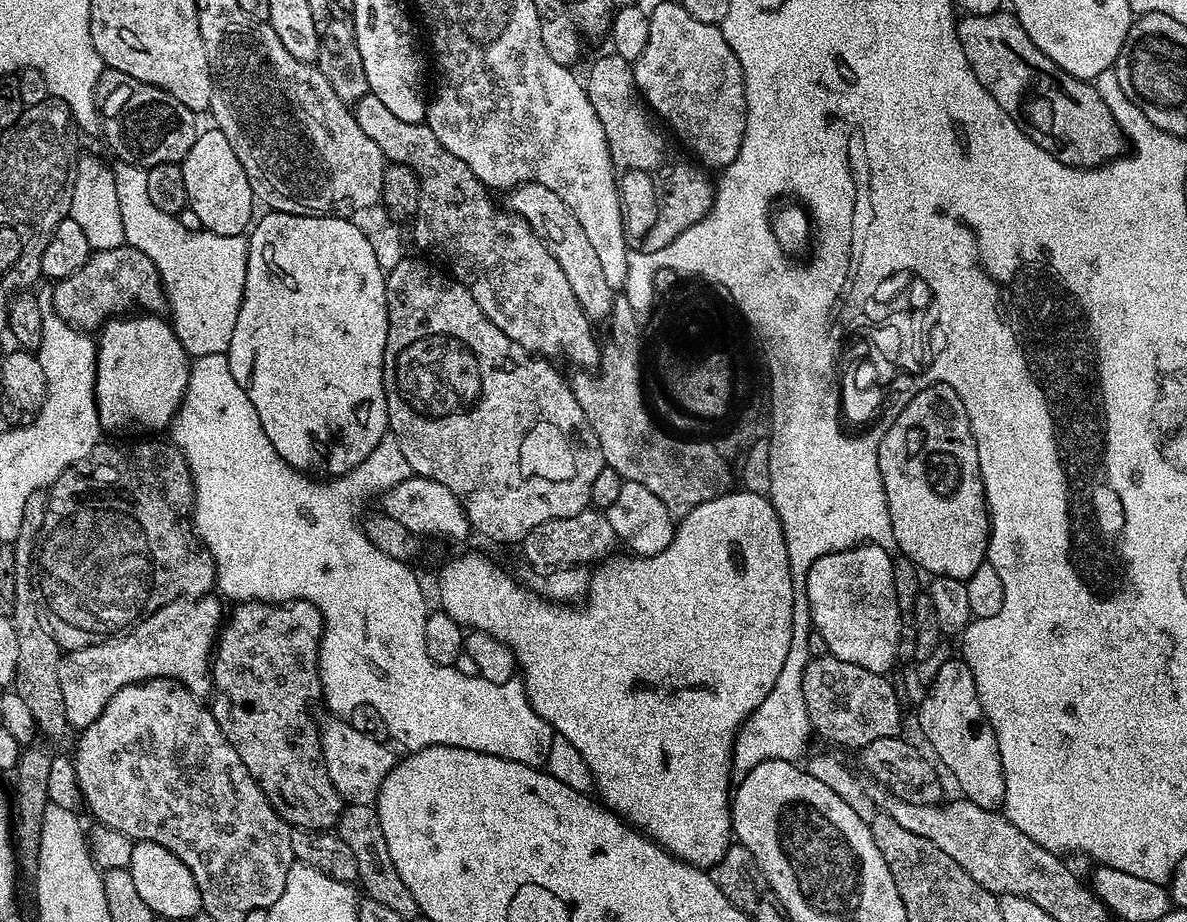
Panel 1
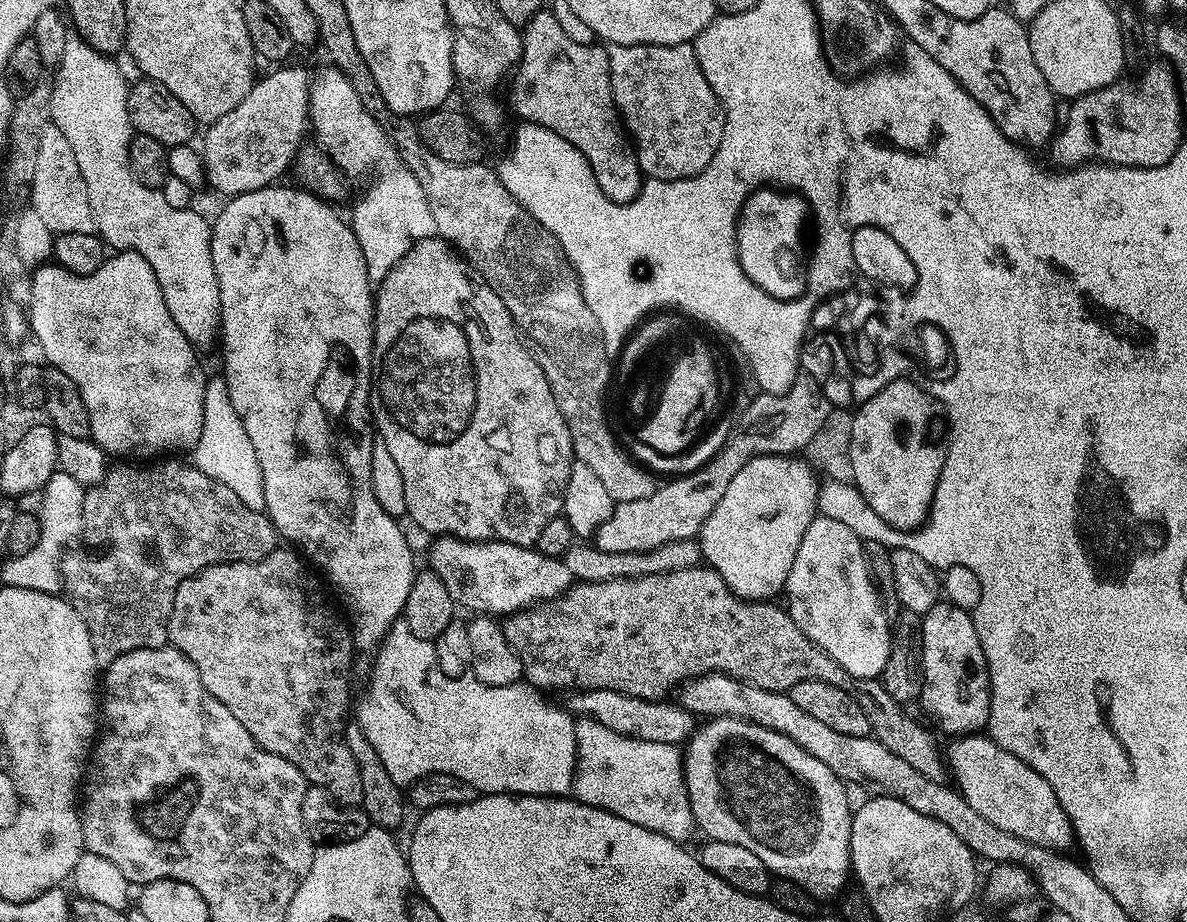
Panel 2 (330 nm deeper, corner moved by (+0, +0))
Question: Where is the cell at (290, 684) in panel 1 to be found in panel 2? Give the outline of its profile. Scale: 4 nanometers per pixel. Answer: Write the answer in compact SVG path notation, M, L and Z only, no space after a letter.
M280 546L261 560L215 564L183 580L174 594L174 606L170 610L168 623L168 638L171 647L179 650L186 658L190 658L190 662L198 670L198 678L202 678L202 686L205 690L214 694L214 698L218 698L218 702L222 702L222 706L226 706L226 710L230 710L230 714L234 714L234 718L238 718L238 722L246 726L246 730L254 738L254 742L258 742L258 746L270 750L270 754L278 754L288 762L294 762L294 766L302 770L309 785L324 788L338 803L356 806L362 798L362 778L358 775L358 762L354 762L354 754L350 754L350 746L344 737L344 725L349 719L348 674L352 670L352 656L354 657L352 633L349 625L343 624L332 613L331 606L324 601L319 586L312 581L311 574L304 569L305 561L295 551L292 553L287 550L292 551Z

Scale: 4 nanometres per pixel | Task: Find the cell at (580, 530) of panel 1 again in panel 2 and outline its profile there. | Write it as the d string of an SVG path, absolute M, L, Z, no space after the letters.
M695 539L671 540L649 552L607 552L592 542L576 542L563 554L569 577L576 582L606 582L639 576L657 576L663 572L695 568L701 563L700 545Z

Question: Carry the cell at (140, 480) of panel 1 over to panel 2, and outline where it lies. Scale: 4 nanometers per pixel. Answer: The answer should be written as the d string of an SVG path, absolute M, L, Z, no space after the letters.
M168 458L151 464L154 465L121 464L122 466L118 468L113 467L105 473L105 478L101 484L97 484L85 491L84 530L82 533L84 549L81 552L65 551L60 562L63 595L74 606L74 610L78 610L78 614L82 614L82 622L86 622L86 630L90 630L90 646L94 646L94 658L97 665L100 666L106 666L110 662L114 662L114 658L122 658L122 654L130 654L130 650L163 648L169 643L168 623L170 622L170 610L174 606L174 594L183 580L215 564L261 560L275 552L278 547L277 530L267 515L258 510L250 510L250 506L246 506L246 502L242 502L242 498L238 498L238 494L234 494L234 490L230 490L230 486L222 486L222 482L210 478L210 474L202 474L202 470L197 468L195 463L183 464L180 458Z

